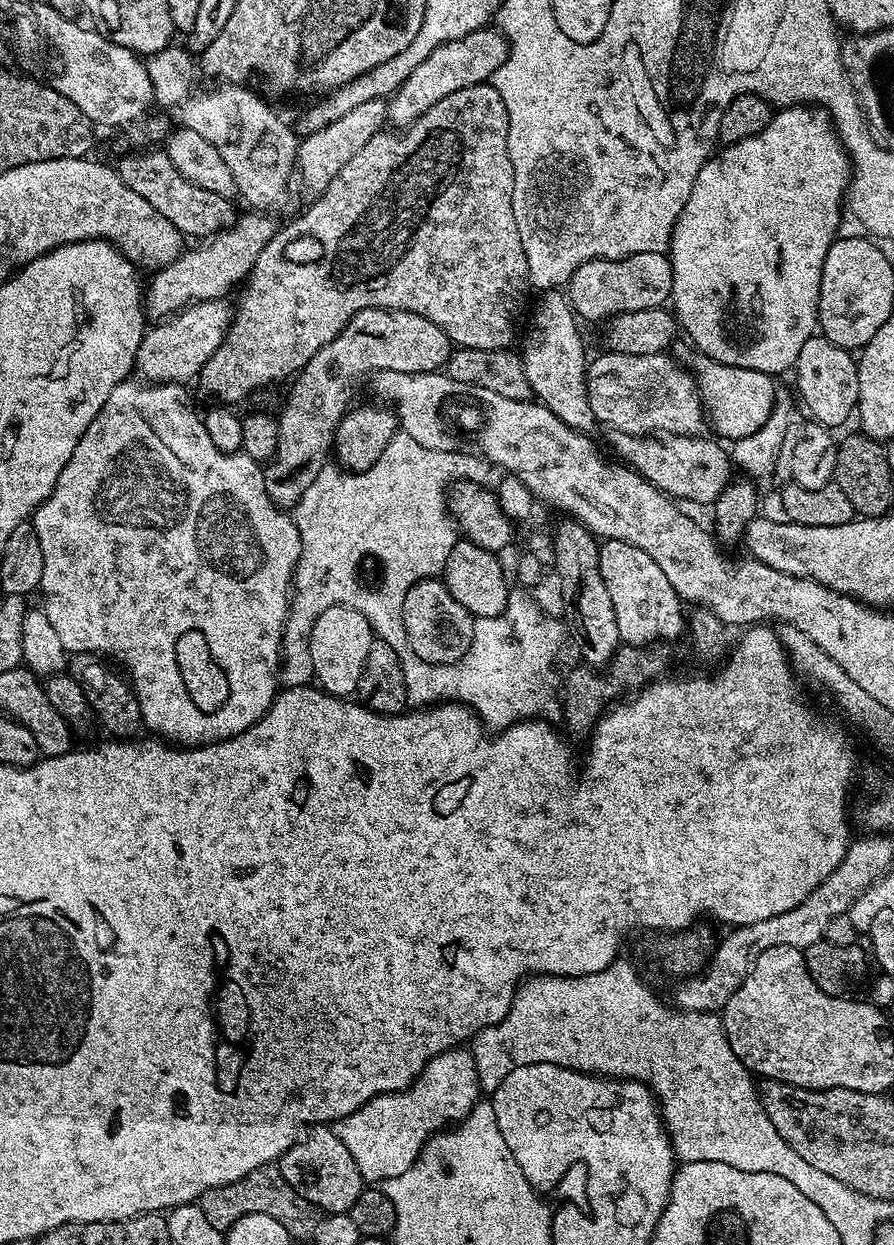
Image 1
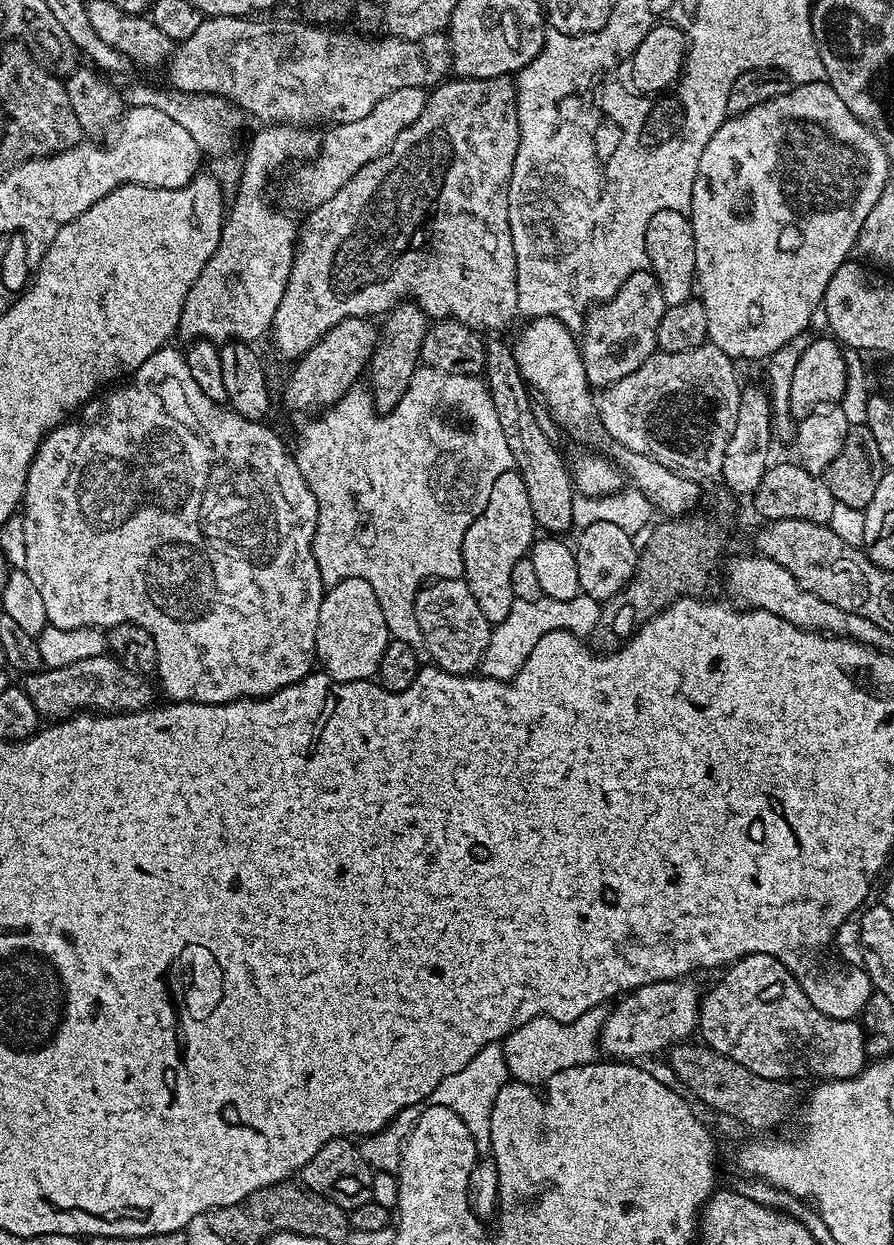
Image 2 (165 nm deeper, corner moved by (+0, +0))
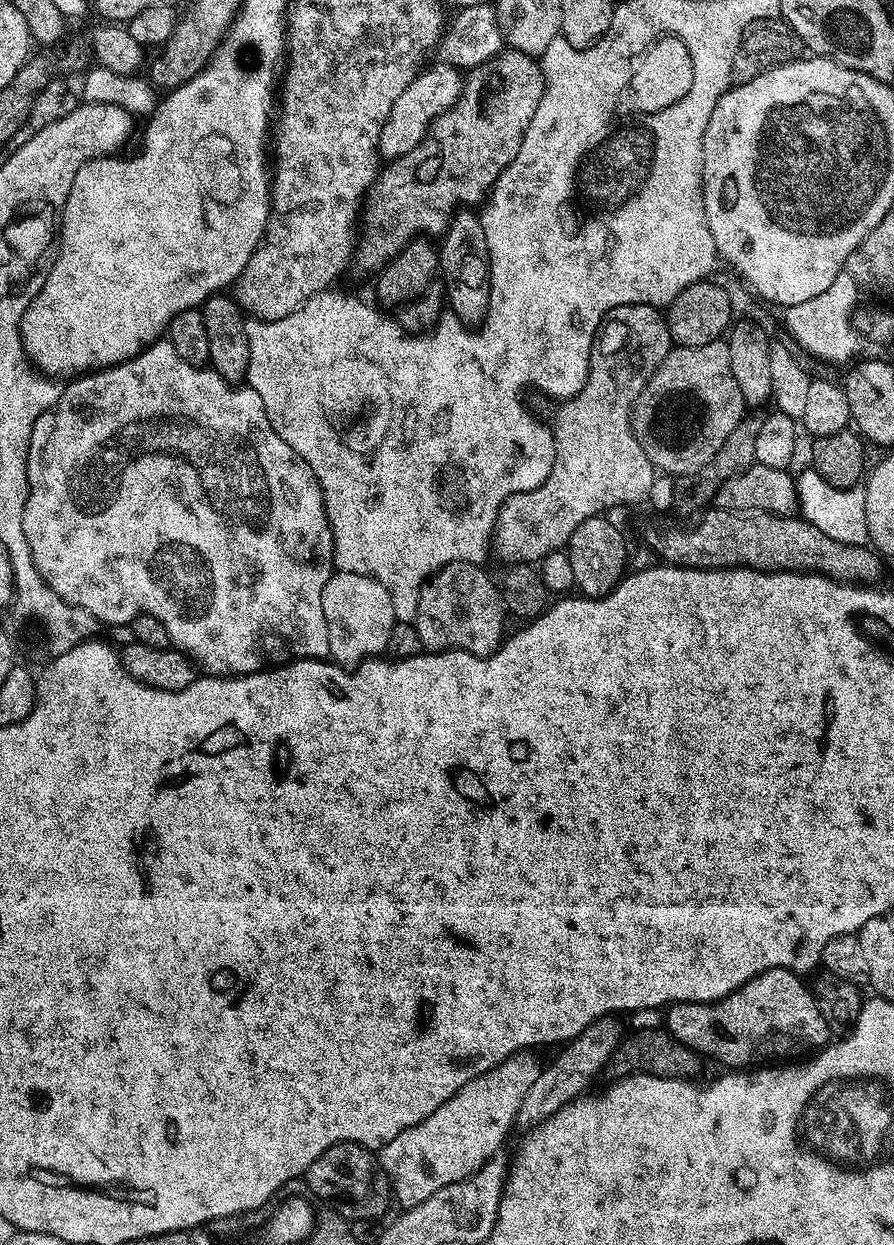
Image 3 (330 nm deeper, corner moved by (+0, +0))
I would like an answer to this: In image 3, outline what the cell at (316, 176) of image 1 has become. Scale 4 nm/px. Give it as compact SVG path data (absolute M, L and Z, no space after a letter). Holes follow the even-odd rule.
M447 62L436 64L434 68L425 67L417 74L414 82L410 82L410 86L402 90L398 102L394 102L394 110L390 110L390 118L380 135L378 151L385 161L391 162L402 154L410 154L410 150L414 150L414 146L418 146L418 142L426 138L432 123L446 110L450 110L454 102L458 102L462 87L461 69L454 68Z

